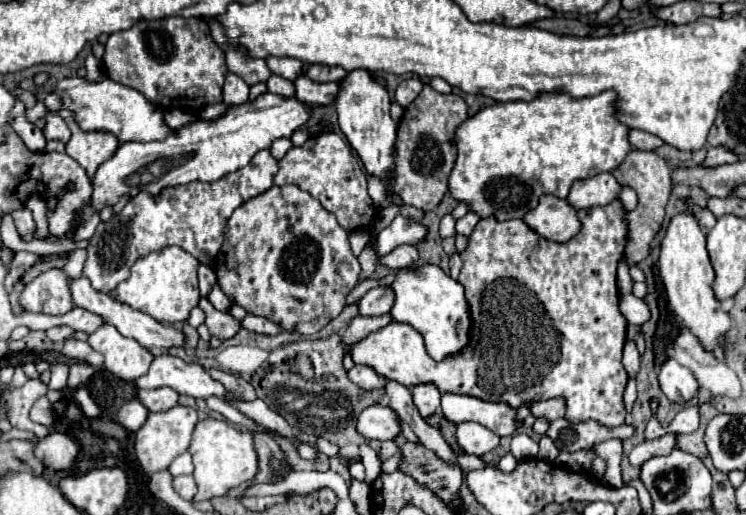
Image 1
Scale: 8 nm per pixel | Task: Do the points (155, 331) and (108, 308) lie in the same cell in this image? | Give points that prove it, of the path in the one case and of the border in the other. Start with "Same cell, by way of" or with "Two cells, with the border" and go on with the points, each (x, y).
Same cell, by way of (132, 316)

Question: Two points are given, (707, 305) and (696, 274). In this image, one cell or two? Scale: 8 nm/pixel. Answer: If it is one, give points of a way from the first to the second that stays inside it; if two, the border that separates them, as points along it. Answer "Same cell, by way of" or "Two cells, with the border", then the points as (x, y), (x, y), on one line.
Same cell, by way of (702, 290)

